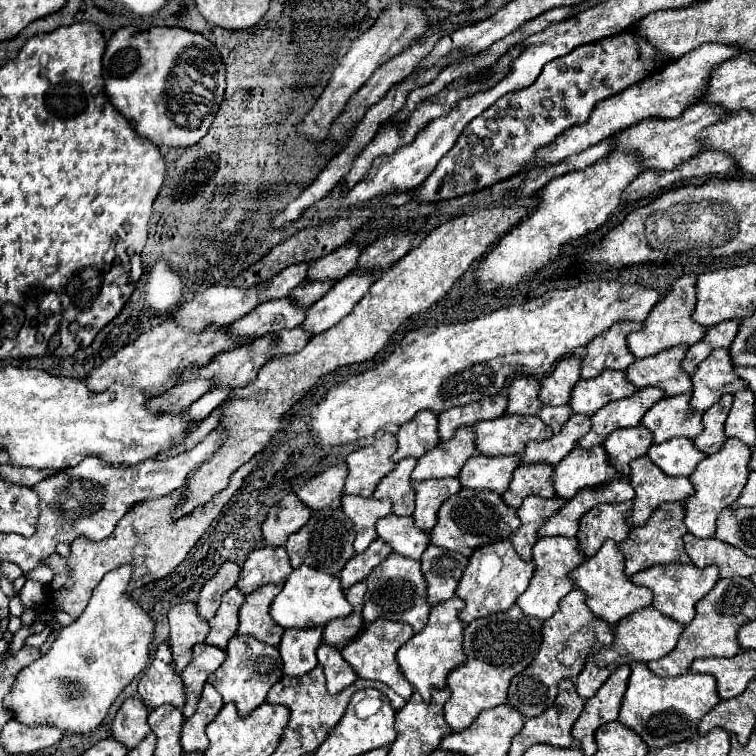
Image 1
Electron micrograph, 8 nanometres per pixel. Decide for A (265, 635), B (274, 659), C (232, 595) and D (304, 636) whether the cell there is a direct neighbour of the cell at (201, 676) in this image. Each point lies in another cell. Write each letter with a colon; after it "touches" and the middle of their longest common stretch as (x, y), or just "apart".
A: apart
B: touches (218, 667)
C: touches (215, 645)
D: apart

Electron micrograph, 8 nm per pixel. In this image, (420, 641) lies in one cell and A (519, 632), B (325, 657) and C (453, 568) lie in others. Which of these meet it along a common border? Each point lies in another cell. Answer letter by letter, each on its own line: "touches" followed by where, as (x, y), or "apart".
A: touches (464, 654)
B: apart
C: touches (443, 601)

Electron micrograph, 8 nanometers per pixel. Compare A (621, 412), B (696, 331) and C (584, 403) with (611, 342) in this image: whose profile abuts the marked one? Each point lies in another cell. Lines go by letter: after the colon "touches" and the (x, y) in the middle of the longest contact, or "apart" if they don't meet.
A: apart
B: touches (627, 344)
C: touches (602, 371)

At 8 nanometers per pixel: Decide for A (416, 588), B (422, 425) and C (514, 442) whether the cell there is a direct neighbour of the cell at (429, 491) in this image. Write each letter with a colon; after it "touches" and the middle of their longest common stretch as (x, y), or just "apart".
A: apart
B: apart
C: apart

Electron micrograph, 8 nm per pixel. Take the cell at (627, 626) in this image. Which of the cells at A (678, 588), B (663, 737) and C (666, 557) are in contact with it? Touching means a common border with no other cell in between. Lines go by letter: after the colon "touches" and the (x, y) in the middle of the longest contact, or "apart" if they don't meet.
A: touches (667, 615)
B: touches (638, 661)
C: apart

